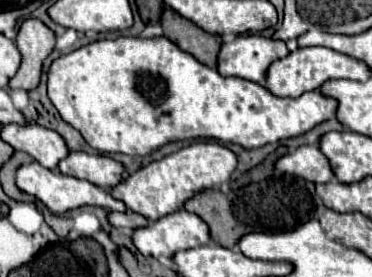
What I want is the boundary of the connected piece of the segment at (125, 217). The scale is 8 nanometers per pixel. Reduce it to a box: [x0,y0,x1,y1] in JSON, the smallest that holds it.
[108,213,150,231]

